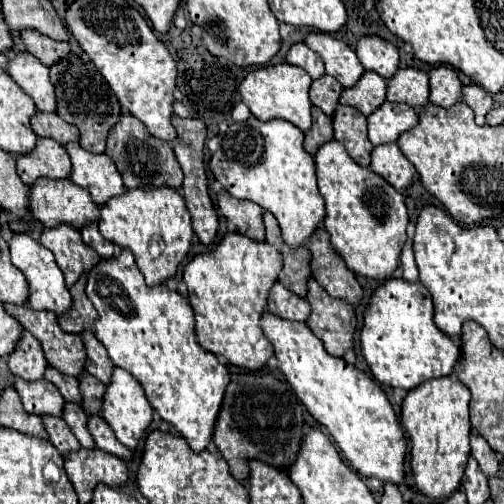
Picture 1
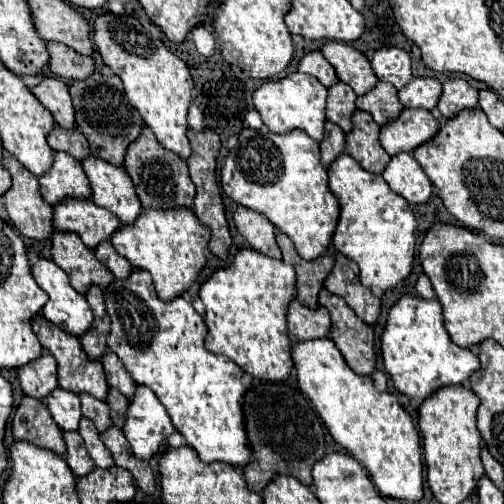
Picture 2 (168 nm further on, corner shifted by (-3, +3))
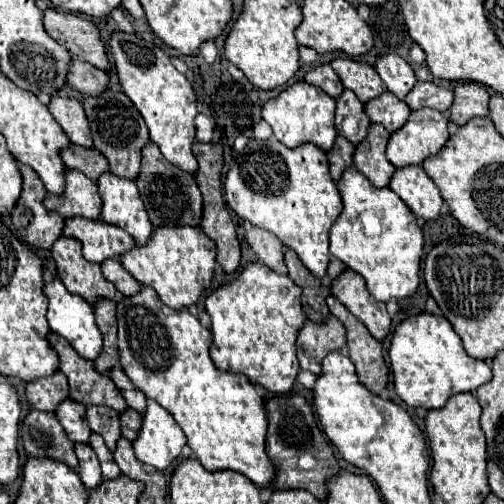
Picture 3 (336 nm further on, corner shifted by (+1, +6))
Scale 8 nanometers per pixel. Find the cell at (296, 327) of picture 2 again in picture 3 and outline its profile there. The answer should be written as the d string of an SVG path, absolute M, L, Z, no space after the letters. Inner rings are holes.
M329 316L323 324L305 322L303 330L297 338L297 356L301 362L301 370L309 370L315 376L321 376L321 362L329 352L339 352L347 344L345 326L335 318Z

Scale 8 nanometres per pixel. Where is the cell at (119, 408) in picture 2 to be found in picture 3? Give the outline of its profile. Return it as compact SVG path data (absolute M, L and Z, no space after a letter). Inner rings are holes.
M127 408L123 414L121 414L121 432L123 436L133 442L133 436L139 434L139 428L141 428L141 414L135 412L133 408Z

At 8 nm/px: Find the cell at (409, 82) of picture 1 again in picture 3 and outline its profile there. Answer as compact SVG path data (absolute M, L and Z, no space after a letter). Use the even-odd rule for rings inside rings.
M417 82L415 88L405 98L407 106L411 110L419 108L435 108L435 110L449 110L453 104L453 90L441 88L433 82Z

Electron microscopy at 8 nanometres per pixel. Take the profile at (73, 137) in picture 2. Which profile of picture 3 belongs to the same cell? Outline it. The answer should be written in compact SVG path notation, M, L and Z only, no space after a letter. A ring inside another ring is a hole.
M71 144L71 148L61 152L61 158L67 164L67 168L83 172L93 182L97 182L99 176L109 170L107 158L95 148L87 150L87 148L79 148L77 144Z

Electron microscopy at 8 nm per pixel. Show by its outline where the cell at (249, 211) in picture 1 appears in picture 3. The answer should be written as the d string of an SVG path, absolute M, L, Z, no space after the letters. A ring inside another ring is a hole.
M251 226L245 234L245 240L253 248L253 252L259 256L259 262L269 266L271 270L285 274L287 266L283 262L283 244L277 240L275 234Z

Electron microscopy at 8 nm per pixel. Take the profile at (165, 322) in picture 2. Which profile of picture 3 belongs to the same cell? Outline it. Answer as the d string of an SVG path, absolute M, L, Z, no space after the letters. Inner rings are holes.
M141 286L141 292L133 298L121 298L117 302L119 322L119 354L121 368L129 380L147 396L159 402L181 426L187 436L189 448L197 454L197 460L211 472L235 470L251 478L257 486L269 488L275 480L275 466L265 452L267 434L267 410L263 396L247 380L247 376L235 376L233 372L219 372L209 356L211 332L199 324L199 320L187 310L173 312L163 306L155 290Z

